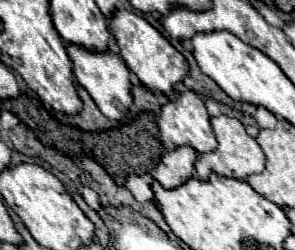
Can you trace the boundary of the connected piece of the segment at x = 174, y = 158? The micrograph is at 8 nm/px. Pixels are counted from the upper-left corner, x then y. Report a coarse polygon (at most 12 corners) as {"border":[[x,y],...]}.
{"border":[[196,149],[166,151],[152,177],[174,189],[194,175]]}

